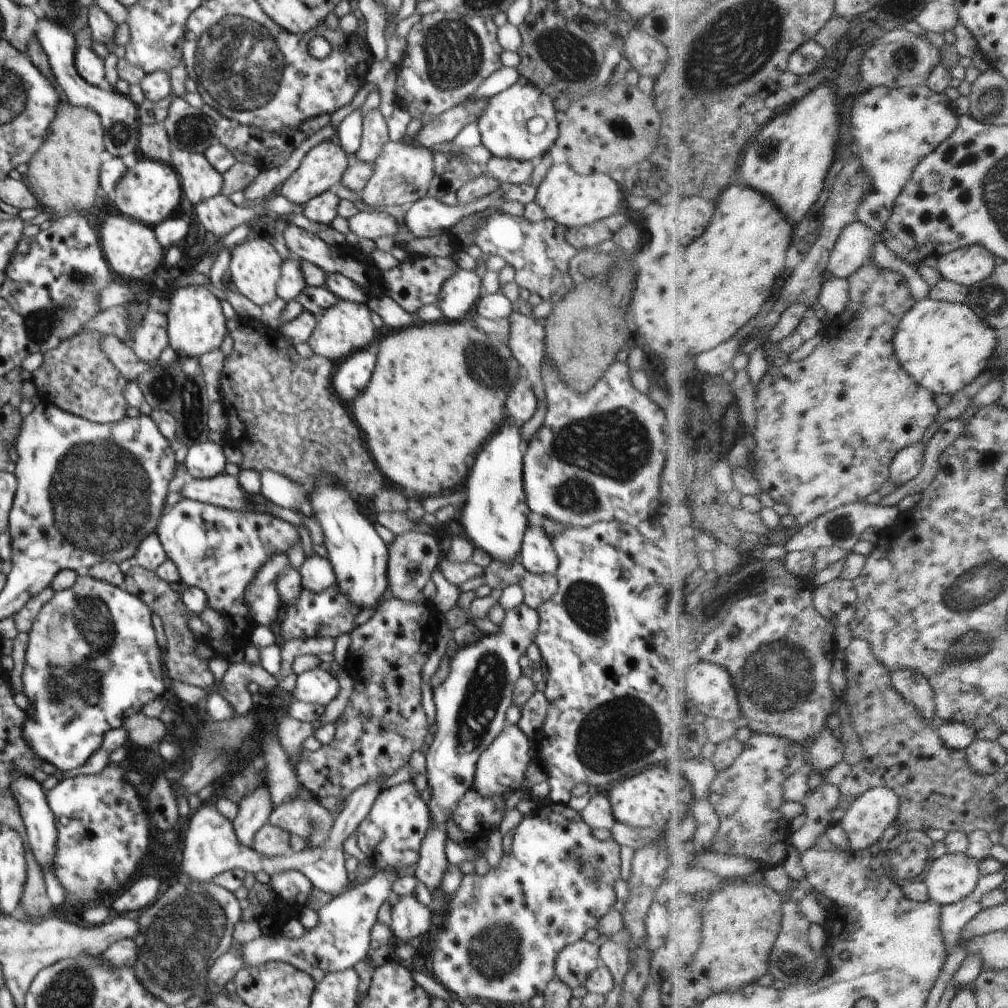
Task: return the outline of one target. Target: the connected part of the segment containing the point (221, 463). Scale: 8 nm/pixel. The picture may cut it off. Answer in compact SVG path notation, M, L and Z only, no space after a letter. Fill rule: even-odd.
M204 441L189 446L184 466L194 479L209 479L224 473L226 463L223 448L216 443Z

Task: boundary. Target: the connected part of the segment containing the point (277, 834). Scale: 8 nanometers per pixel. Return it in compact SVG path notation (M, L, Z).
M268 822L256 832L250 847L267 857L286 856L291 852L290 835L287 830Z

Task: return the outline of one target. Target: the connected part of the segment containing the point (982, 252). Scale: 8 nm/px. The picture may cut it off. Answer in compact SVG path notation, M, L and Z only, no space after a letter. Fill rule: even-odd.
M986 245L962 247L938 258L938 270L949 281L973 287L997 270L996 255Z

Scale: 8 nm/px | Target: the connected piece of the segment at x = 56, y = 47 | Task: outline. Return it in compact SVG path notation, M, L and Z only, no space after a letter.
M43 17L38 20L36 37L40 41L46 56L48 57L53 78L57 88L67 102L77 107L84 107L98 113L105 132L103 136L106 156L122 158L126 154L134 153L139 137L139 116L137 115L137 105L129 98L116 89L106 92L99 87L86 82L75 68L75 52L77 45L76 36L72 35L67 29L62 28L56 23L50 22Z

